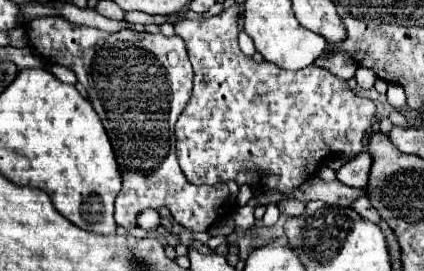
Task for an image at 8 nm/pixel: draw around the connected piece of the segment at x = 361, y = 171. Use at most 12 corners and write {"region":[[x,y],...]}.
{"region":[[367,151],[349,159],[337,179],[365,187],[373,159]]}

